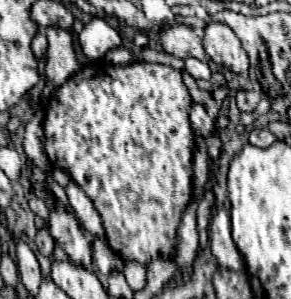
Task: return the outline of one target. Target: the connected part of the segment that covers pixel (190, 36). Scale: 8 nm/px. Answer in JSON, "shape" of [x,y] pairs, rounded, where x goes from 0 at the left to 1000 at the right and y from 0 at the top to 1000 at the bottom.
{"shape":[[[591,84],[564,97],[550,110],[550,144],[557,144],[557,164],[598,191],[619,191],[619,197],[674,191],[687,204],[708,204],[694,130],[646,84]]]}

